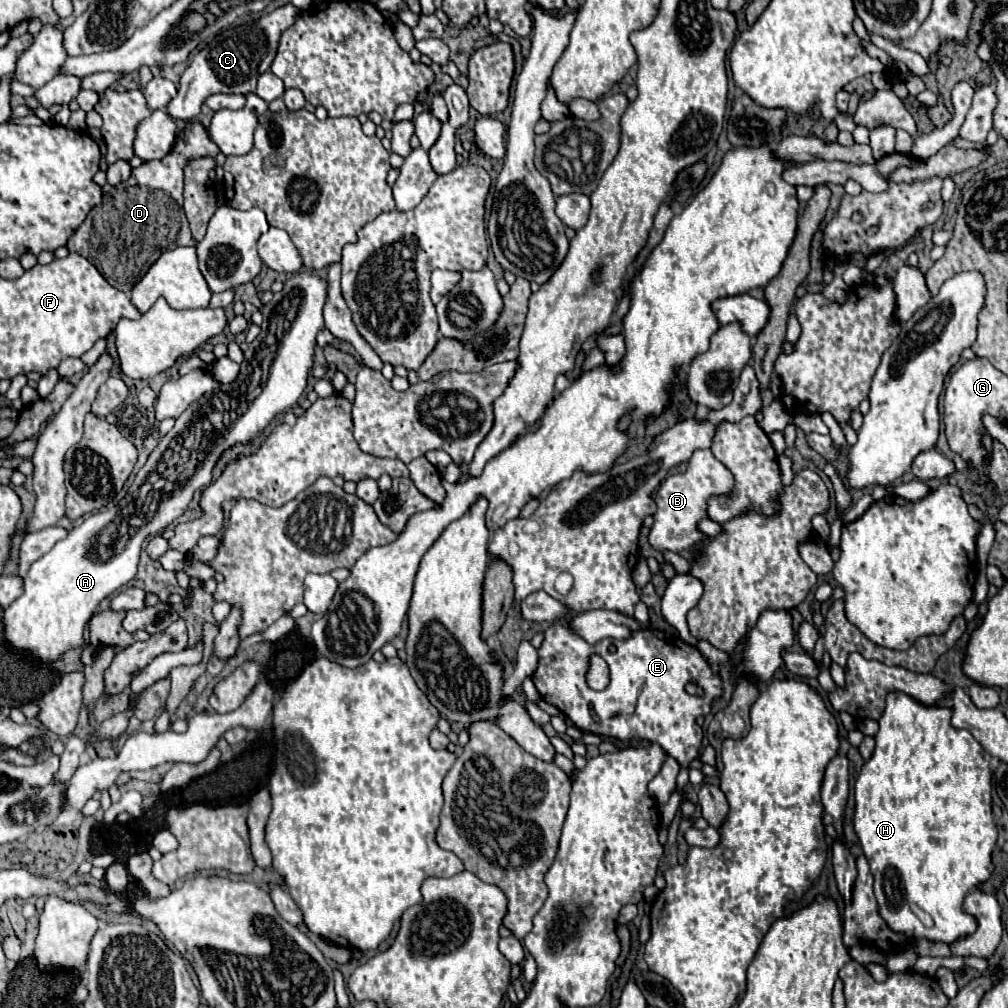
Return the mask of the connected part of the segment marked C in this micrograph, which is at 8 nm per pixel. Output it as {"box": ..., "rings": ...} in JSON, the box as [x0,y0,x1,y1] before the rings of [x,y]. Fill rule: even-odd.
{"box":[166,3,300,119],"rings":[[[286,3],[256,21],[242,23],[226,29],[220,37],[214,37],[202,51],[196,53],[190,67],[182,73],[178,95],[168,103],[166,111],[174,119],[194,119],[200,113],[200,107],[206,97],[214,93],[252,93],[256,89],[256,79],[268,71],[276,57],[280,35],[294,25],[300,9],[292,3]]]}

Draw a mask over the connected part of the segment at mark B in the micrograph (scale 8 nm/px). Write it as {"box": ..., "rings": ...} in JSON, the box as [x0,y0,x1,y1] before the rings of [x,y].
{"box":[650,449,734,553],"rings":[[[698,449],[688,461],[688,469],[680,475],[666,477],[658,491],[654,493],[656,513],[654,513],[654,525],[650,527],[650,545],[664,553],[674,551],[682,553],[694,545],[706,543],[706,535],[698,529],[698,523],[708,517],[708,501],[716,495],[728,495],[734,489],[734,477],[726,469],[724,463],[716,461],[710,449]]]}

